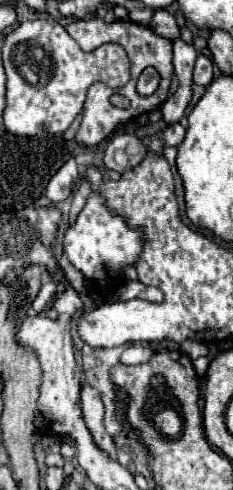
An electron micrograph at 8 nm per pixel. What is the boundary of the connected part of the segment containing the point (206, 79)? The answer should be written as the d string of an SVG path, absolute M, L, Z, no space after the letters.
M199 55L197 63L195 63L195 71L193 71L193 83L209 85L213 81L213 75L215 75L213 61L209 57L205 57L205 55Z

